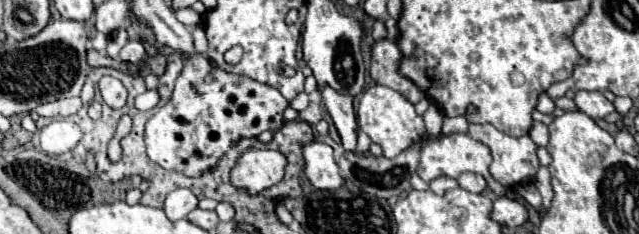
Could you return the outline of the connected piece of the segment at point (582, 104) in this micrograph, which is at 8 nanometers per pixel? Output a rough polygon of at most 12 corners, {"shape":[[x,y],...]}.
{"shape":[[577,91],[579,111],[603,119],[615,111],[613,103],[597,91]]}

